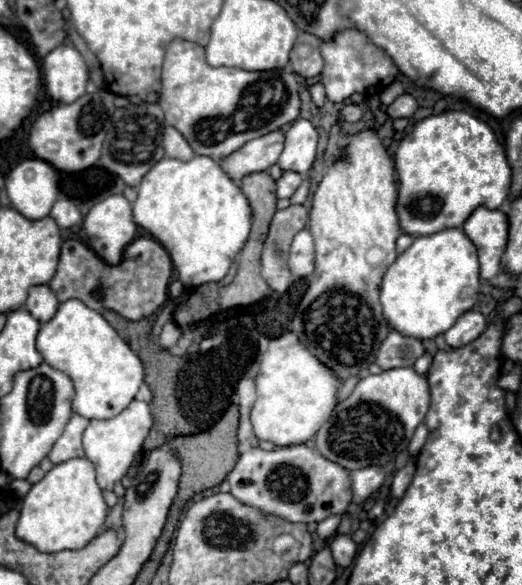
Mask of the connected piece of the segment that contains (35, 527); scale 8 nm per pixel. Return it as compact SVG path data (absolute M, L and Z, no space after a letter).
M72 458L64 464L56 464L24 496L16 536L36 546L40 552L84 548L84 544L88 544L100 528L104 528L106 512L108 506L102 498L100 486L96 484L94 464L88 458Z

